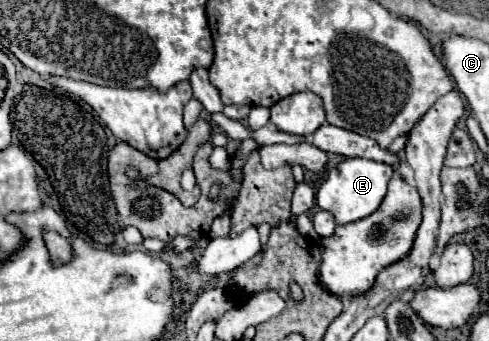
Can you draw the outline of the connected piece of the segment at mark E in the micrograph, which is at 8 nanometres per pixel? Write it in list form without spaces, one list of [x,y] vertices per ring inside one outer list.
[[[346,158],[336,168],[330,170],[328,178],[316,192],[316,202],[320,208],[334,214],[338,224],[348,224],[352,220],[362,220],[370,216],[386,196],[386,186],[394,170],[388,164],[366,160],[366,158]]]

